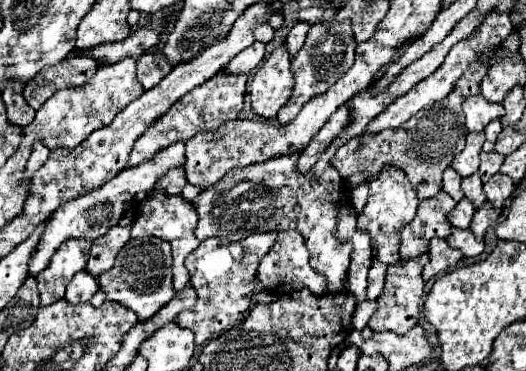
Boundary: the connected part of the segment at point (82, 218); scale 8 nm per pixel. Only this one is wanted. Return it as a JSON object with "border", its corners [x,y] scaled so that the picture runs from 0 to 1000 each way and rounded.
{"border":[[[335,383],[331,394],[312,399],[289,431],[278,431],[255,453],[240,453],[221,480],[213,480],[209,491],[190,501],[186,512],[175,512],[171,523],[160,523],[156,534],[141,534],[141,544],[125,544],[125,555],[114,555],[95,582],[84,625],[76,631],[72,663],[65,668],[65,679],[57,690],[53,744],[68,749],[95,712],[95,695],[114,668],[114,658],[125,652],[129,642],[156,636],[163,647],[183,647],[183,642],[198,636],[205,625],[205,615],[221,609],[224,593],[236,582],[236,571],[255,555],[255,544],[270,544],[278,534],[278,523],[289,518],[293,491],[300,491],[300,469],[312,469],[316,458],[323,458],[323,447],[350,447],[350,383]]]}

